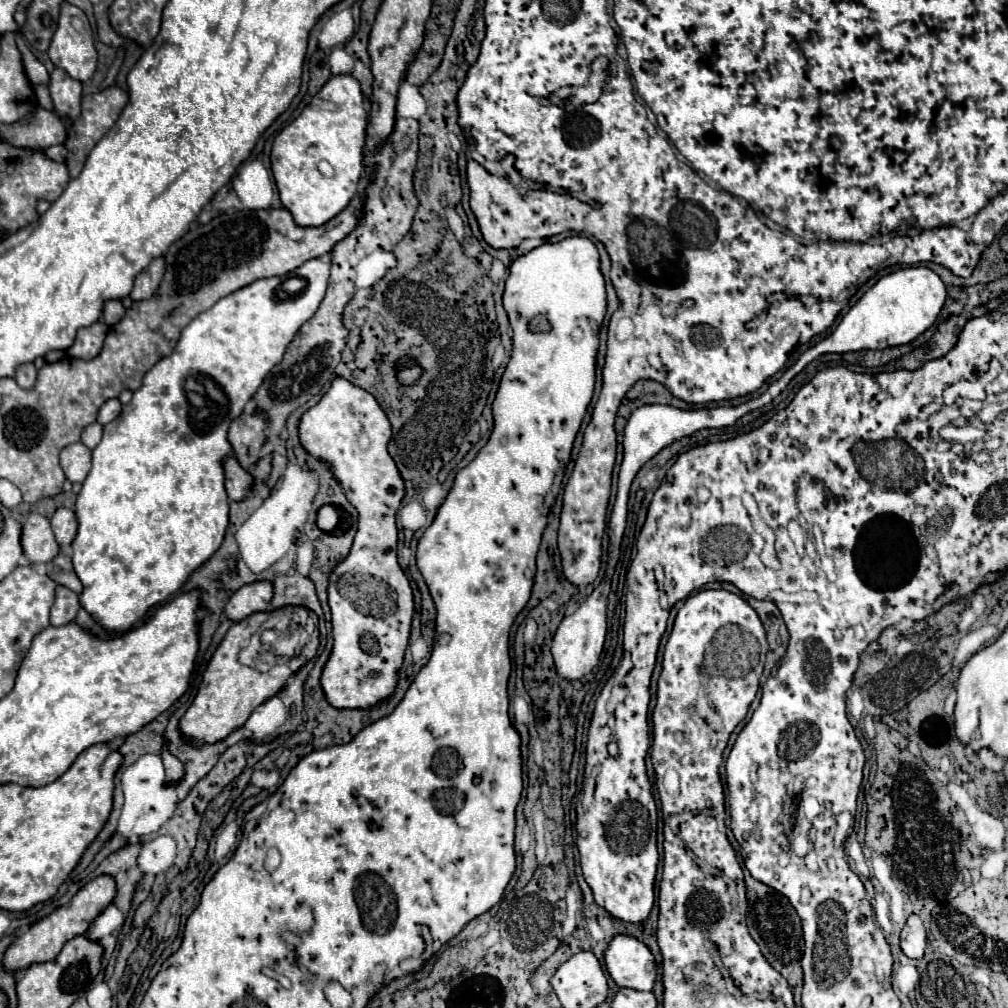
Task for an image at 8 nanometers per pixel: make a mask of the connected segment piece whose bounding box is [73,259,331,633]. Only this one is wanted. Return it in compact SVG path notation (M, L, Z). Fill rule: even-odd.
M311 259L307 263L303 263L301 267L297 267L295 271L291 271L289 275L283 277L267 277L267 279L257 279L255 283L223 297L221 301L217 301L211 309L199 313L183 331L181 331L181 339L175 347L175 351L161 359L145 377L143 377L143 385L133 391L133 399L131 403L123 405L121 415L111 421L109 425L103 427L103 439L101 443L93 449L93 467L91 473L87 475L87 479L83 481L83 487L77 495L75 501L75 515L77 515L77 523L79 523L79 531L77 537L73 539L73 569L79 577L79 581L83 583L83 591L79 595L81 607L105 629L111 633L121 633L131 629L139 619L145 617L145 613L157 605L163 603L169 595L173 595L175 591L179 591L183 587L183 583L189 579L189 575L201 567L221 545L225 529L229 525L229 497L225 493L225 475L221 469L221 461L231 455L231 445L227 441L227 429L231 425L233 419L237 419L245 407L245 403L253 397L253 393L259 389L261 381L267 377L269 369L273 369L273 365L277 365L289 345L289 341L293 341L297 329L317 311L317 307L323 301L325 289L327 289L327 279L329 279L329 269L331 263L323 261L323 259ZM289 277L301 277L305 281L305 287L297 293L297 295L287 295L281 285L283 281L287 281Z

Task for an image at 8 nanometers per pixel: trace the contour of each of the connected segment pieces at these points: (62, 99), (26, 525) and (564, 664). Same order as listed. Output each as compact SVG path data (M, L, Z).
M55 69L51 73L49 91L55 103L55 109L61 117L79 117L81 109L81 81L71 79L63 69Z
M25 513L21 521L21 547L31 563L47 563L59 553L49 521L39 513Z
M595 589L573 615L567 615L559 623L551 645L551 653L559 677L567 681L581 679L587 673L591 673L591 669L599 663L603 643L605 643L605 633L607 633L607 595L609 589Z

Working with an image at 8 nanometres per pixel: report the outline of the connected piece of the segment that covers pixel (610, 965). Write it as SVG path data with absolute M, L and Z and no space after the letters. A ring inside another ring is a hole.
M615 935L605 949L605 967L619 987L651 991L657 969L653 953L631 935Z

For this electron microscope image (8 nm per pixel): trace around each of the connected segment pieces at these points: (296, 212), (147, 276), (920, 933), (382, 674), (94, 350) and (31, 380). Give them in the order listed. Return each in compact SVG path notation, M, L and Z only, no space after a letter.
M333 75L303 113L275 137L271 147L271 171L281 205L293 215L299 227L319 227L327 223L357 195L363 177L365 127L367 109L359 81L353 75Z
M159 257L159 259L153 259L137 277L135 277L135 287L131 291L131 299L133 301L141 301L141 299L149 299L155 295L157 287L159 287L159 281L165 273L165 259Z
M911 915L907 919L907 925L901 931L901 949L911 959L921 959L927 949L927 937L925 927L919 915Z
M335 377L329 391L321 401L307 409L299 419L299 441L305 451L323 461L331 475L341 485L345 497L359 513L357 533L349 555L331 571L327 587L327 603L331 607L331 633L333 649L321 671L321 689L329 705L339 709L367 709L393 695L397 685L397 671L403 663L405 647L409 641L411 617L413 617L413 593L405 573L397 563L397 525L395 513L403 499L403 481L387 453L391 439L391 425L383 409L373 401L373 395L365 389L349 383L343 377Z
M101 321L79 329L77 337L75 337L75 343L67 349L67 355L77 357L77 359L93 359L93 357L97 357L101 347L103 347L107 329L109 327L105 323L101 323Z
M23 363L17 367L17 373L15 373L15 381L23 387L23 389L31 389L35 385L35 379L37 379L37 369L33 363Z

